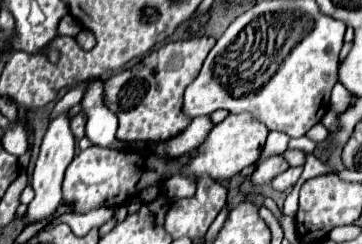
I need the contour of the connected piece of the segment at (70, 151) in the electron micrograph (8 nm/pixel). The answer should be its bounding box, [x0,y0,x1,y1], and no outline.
[24,112,76,224]

